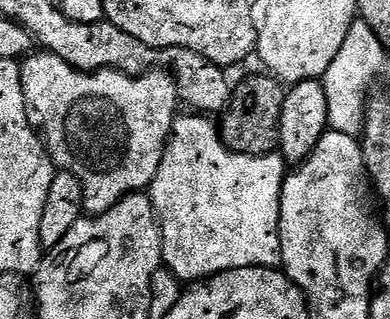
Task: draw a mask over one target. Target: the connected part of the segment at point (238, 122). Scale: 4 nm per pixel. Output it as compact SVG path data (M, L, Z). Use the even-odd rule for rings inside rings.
M271 74L252 76L235 85L232 99L219 121L218 127L223 144L238 155L264 156L275 153L280 146L280 119L285 85Z

